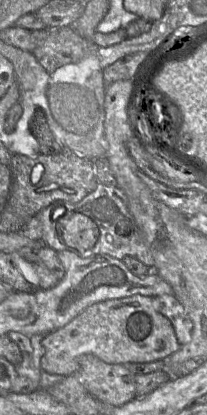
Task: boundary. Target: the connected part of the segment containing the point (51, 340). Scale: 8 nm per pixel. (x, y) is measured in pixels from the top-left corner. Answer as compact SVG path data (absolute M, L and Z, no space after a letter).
M140 294L88 306L65 326L44 335L42 345L45 353L40 360L41 369L63 376L72 375L79 369L78 358L83 354L93 354L109 364L147 363L163 360L181 347L171 322L155 309L153 297Z

